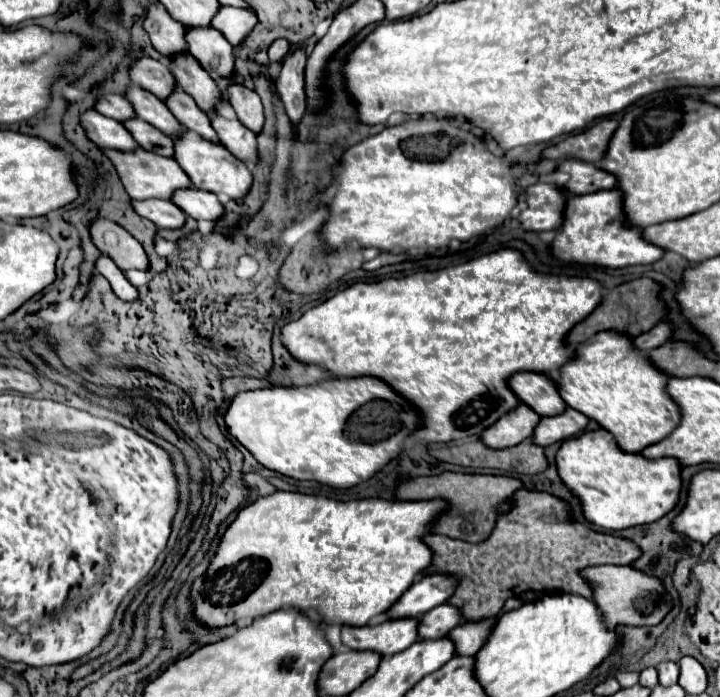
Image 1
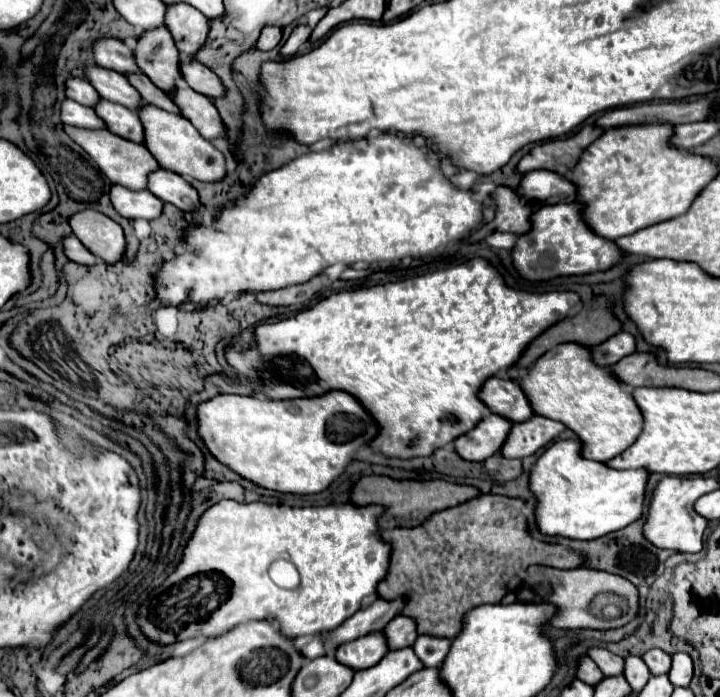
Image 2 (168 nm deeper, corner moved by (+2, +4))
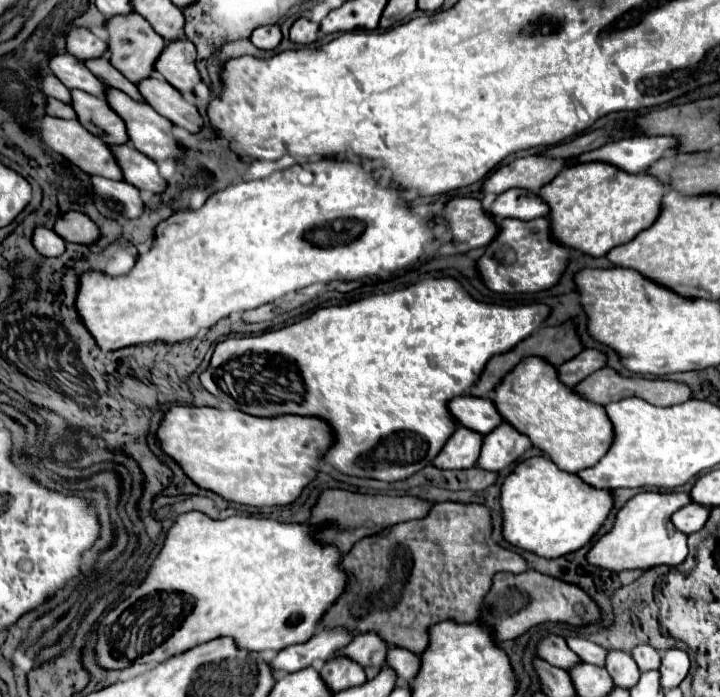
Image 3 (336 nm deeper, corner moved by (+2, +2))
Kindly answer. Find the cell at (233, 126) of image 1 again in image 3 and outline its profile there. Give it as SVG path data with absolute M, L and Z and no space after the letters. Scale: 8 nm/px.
M148 77L144 83L138 83L140 93L148 99L148 105L154 107L160 115L170 119L174 125L198 133L204 127L204 119L198 113L196 105L188 103L180 91L176 91L168 81L162 77Z

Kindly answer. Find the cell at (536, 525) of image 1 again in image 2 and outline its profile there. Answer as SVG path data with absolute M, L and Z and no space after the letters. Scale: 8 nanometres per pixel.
M478 495L462 505L430 515L416 527L382 531L382 541L392 547L392 553L388 577L380 581L378 597L404 597L404 613L400 615L416 621L416 633L452 639L458 635L466 611L482 603L500 603L506 593L516 591L526 567L578 567L582 561L574 551L530 537L526 527L528 509L532 507L520 499Z

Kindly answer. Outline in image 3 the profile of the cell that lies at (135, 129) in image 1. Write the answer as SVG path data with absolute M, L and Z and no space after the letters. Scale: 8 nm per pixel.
M72 91L72 107L78 113L78 121L92 131L96 137L104 139L108 145L126 145L128 133L120 115L108 105L106 99L88 95L84 91Z

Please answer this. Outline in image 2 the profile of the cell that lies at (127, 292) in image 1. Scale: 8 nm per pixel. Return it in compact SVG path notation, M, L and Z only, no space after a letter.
M68 235L62 239L62 247L64 247L64 255L74 261L74 263L82 263L82 265L94 265L94 255L74 237Z

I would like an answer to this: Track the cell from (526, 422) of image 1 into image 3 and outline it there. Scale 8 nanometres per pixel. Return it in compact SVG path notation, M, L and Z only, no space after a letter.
M458 427L444 445L444 451L434 459L434 465L440 469L468 469L478 463L482 451L484 435L468 427Z

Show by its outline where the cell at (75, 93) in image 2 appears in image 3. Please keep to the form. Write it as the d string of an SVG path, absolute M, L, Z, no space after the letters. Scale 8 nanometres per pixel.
M46 75L42 79L42 85L44 85L44 93L48 93L50 97L54 99L60 99L64 103L72 103L72 95L70 95L70 89L54 75Z

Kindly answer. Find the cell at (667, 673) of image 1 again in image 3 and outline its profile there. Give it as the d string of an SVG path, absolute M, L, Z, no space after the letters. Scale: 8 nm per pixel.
M638 645L632 649L632 657L636 659L640 671L652 671L652 669L660 669L660 663L662 663L662 657L660 653L650 647L650 645Z

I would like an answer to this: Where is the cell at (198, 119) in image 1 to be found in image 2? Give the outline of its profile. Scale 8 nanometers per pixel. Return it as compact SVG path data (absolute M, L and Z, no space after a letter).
M126 73L124 77L128 77L128 81L132 81L132 85L136 85L136 89L140 89L140 97L144 97L144 101L148 105L160 107L170 113L180 113L178 107L168 97L168 93L164 93L162 89L152 85L152 81L148 81L148 77L144 77L144 73Z

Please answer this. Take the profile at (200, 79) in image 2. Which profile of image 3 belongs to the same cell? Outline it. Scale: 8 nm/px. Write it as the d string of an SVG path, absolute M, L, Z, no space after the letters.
M178 39L178 43L166 45L156 61L156 71L178 91L194 93L194 87L200 83L200 73L194 61L196 47L192 47L192 43L186 39Z

